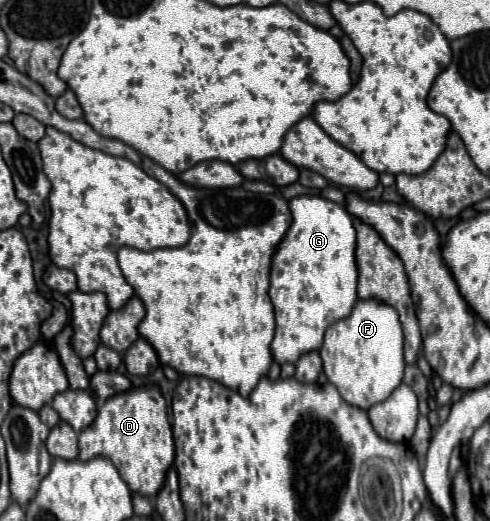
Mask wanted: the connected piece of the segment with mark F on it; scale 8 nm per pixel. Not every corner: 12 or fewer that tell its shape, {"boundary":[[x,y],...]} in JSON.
{"boundary":[[357,301],[329,325],[323,371],[359,409],[403,379],[397,311]]}

